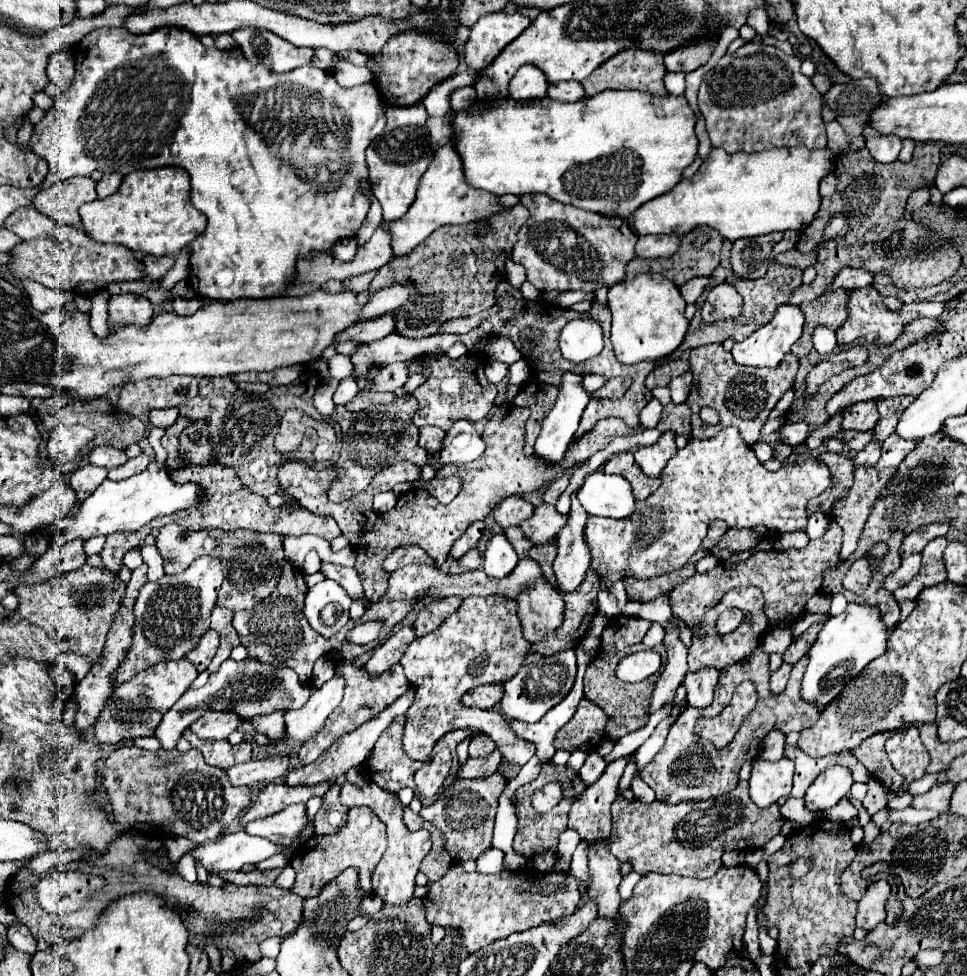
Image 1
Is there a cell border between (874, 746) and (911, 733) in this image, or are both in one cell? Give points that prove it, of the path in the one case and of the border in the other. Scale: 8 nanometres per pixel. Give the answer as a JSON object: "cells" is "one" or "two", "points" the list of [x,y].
{"cells":"two","points":[[892,736],[886,740],[885,751],[889,761],[892,763],[893,769],[905,778],[904,785],[897,792]]}

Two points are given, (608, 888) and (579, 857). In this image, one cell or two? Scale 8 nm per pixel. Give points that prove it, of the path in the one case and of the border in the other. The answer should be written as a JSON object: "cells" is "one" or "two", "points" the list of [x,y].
{"cells":"two","points":[[587,887],[590,885],[591,881],[591,874],[589,871],[588,862],[588,853],[591,849]]}

